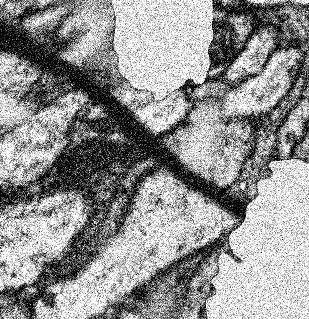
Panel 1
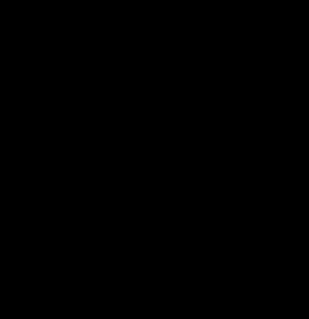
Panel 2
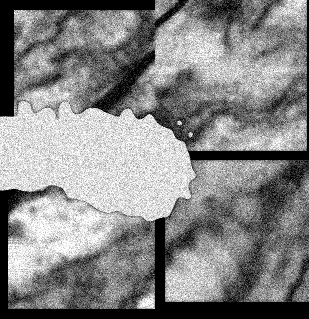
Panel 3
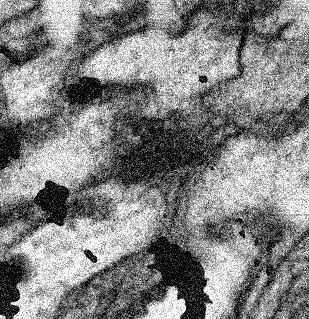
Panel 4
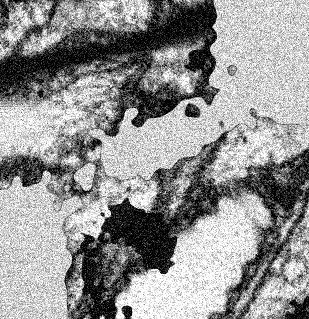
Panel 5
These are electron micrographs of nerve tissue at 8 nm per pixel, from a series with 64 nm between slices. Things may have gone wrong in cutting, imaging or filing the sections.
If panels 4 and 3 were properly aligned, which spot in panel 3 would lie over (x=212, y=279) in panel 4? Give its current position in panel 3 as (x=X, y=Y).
(x=219, y=245)

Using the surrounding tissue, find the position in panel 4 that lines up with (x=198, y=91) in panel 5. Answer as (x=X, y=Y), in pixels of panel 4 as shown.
(x=208, y=110)

